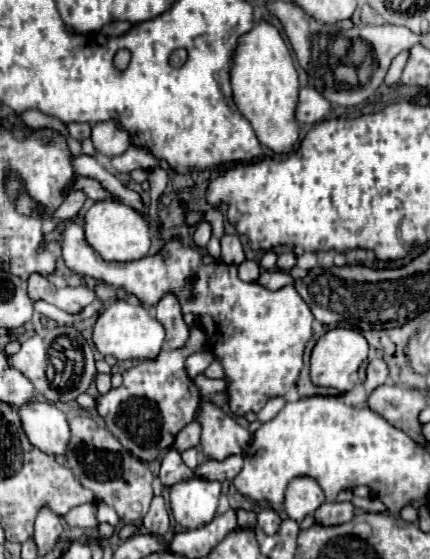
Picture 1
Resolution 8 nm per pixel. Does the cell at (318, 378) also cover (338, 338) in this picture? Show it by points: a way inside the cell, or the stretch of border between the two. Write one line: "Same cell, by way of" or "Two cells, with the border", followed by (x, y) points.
Same cell, by way of (324, 378)

